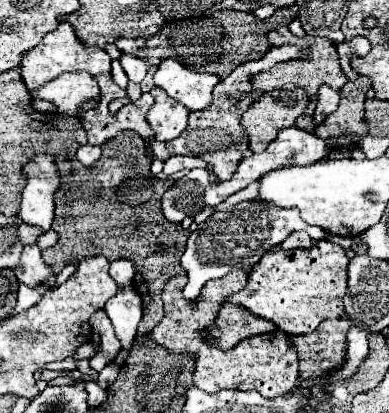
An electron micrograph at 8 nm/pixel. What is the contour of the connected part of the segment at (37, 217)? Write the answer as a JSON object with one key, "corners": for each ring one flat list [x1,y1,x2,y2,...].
{"corners":[[36,155,24,165,22,171,28,177,28,183,22,189,18,217,26,225,48,231,54,219,54,191,58,189,54,159,50,155]]}

